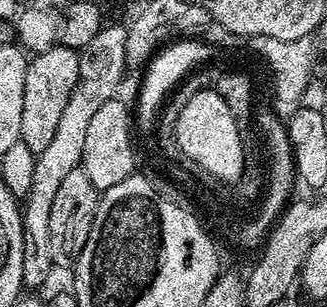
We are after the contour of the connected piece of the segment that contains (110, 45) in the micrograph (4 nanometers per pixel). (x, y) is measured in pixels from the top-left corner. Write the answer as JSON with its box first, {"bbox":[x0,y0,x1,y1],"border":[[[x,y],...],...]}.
{"bbox":[21,25,127,291],"border":[[[104,25],[97,32],[97,36],[89,40],[86,48],[78,51],[79,79],[73,88],[69,104],[65,106],[65,112],[61,114],[61,121],[57,124],[57,132],[53,134],[53,140],[45,147],[45,152],[35,156],[33,184],[29,186],[29,192],[21,208],[23,215],[21,276],[24,287],[28,291],[38,291],[35,289],[45,285],[47,277],[50,276],[51,270],[53,271],[49,248],[49,211],[53,209],[53,200],[57,196],[61,180],[65,180],[69,172],[80,169],[85,152],[85,135],[90,122],[93,121],[93,115],[97,113],[97,108],[101,108],[101,104],[105,104],[120,93],[119,81],[122,80],[123,70],[125,71],[127,66],[126,43],[126,25]]]}

